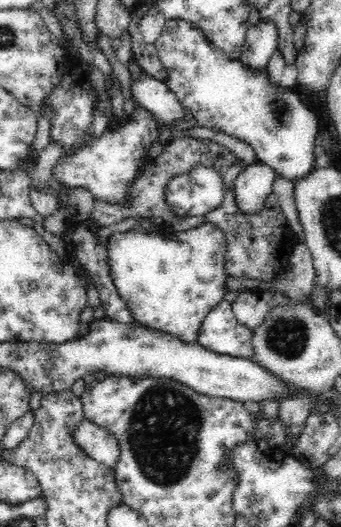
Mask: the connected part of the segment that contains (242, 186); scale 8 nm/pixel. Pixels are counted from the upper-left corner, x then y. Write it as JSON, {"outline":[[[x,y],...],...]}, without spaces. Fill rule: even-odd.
{"outline":[[[263,162],[248,163],[235,180],[235,198],[240,210],[247,215],[260,210],[272,194],[277,176],[276,171]]]}

